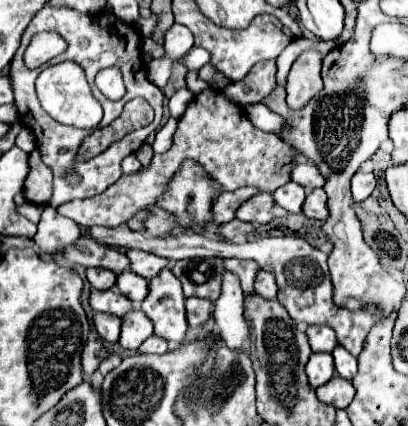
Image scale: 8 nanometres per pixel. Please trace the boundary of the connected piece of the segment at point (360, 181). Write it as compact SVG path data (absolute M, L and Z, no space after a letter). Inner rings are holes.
M356 172L352 178L352 196L356 202L366 200L376 186L376 178L370 172Z

